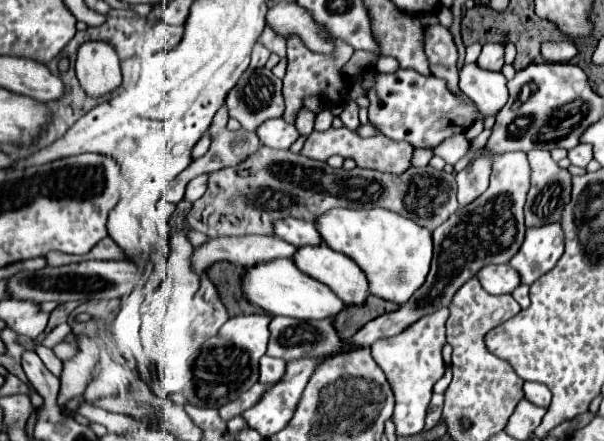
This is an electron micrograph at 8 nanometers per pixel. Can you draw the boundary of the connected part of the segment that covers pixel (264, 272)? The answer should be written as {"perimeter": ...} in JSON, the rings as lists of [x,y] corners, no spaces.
{"perimeter":[[[275,259],[247,269],[243,293],[251,303],[259,305],[271,315],[285,315],[295,319],[329,319],[345,309],[345,303],[327,285],[299,271],[291,259]]]}

